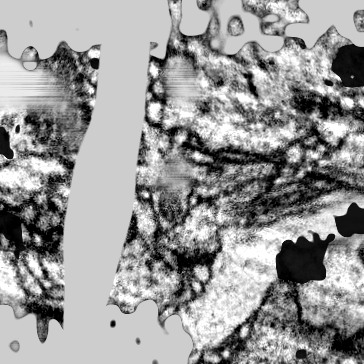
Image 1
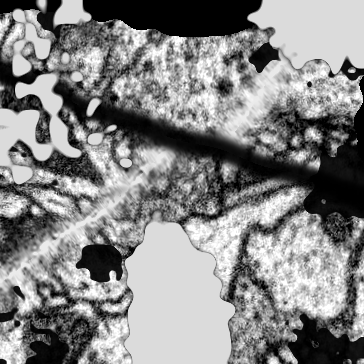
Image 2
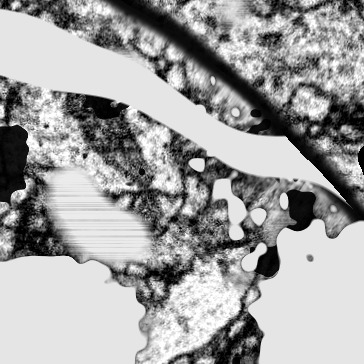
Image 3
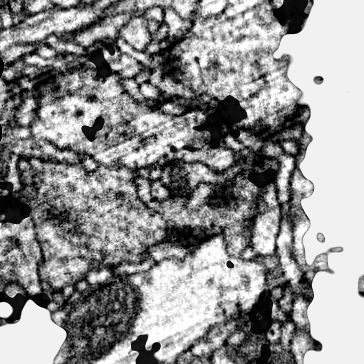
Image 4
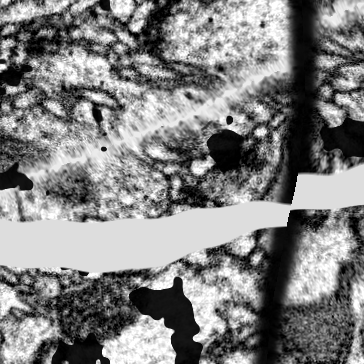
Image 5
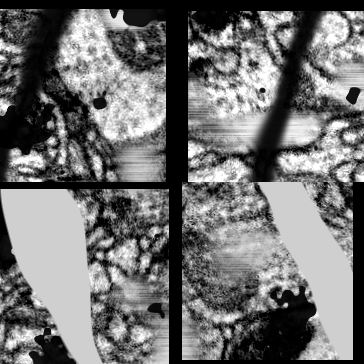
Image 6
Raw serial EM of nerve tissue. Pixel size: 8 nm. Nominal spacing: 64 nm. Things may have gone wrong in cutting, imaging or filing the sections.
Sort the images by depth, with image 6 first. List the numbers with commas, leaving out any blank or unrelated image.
6, 5, 4, 3, 2, 1

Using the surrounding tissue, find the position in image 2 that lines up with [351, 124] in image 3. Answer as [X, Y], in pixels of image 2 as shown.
[336, 125]

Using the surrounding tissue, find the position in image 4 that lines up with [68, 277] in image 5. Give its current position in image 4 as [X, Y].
[76, 287]

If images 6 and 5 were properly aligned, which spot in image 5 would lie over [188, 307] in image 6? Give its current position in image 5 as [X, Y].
[18, 206]

